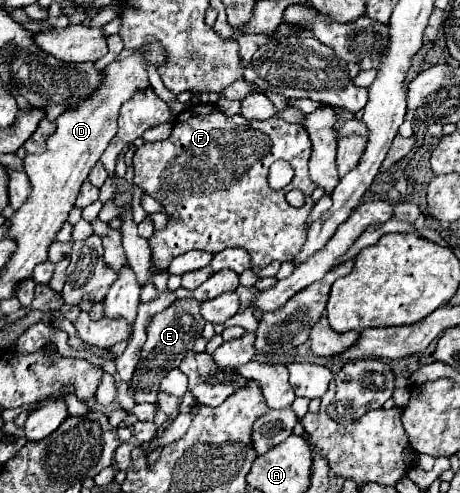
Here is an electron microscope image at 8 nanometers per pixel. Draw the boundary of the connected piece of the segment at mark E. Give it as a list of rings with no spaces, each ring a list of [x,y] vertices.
[[[194,297],[188,299],[176,299],[170,307],[166,307],[164,311],[156,313],[152,317],[152,323],[148,325],[148,339],[142,347],[142,359],[138,363],[138,369],[134,373],[132,379],[132,387],[136,387],[136,403],[156,403],[156,395],[158,395],[158,385],[162,381],[162,377],[166,375],[166,371],[174,369],[180,365],[180,361],[184,359],[184,355],[188,351],[192,351],[196,339],[202,337],[202,329],[206,325],[202,313],[200,313],[200,301]]]

